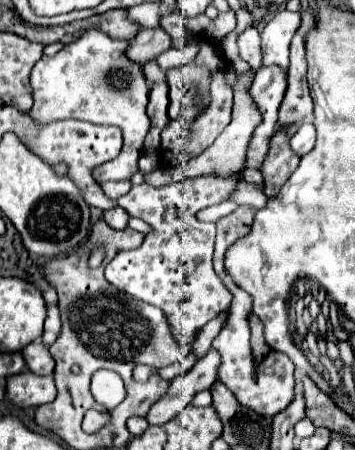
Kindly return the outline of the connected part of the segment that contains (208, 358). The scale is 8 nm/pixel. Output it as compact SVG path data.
M210 349L190 371L172 380L168 395L160 399L146 415L150 425L162 425L184 410L198 391L210 389L218 379L218 367L222 363L216 349Z

